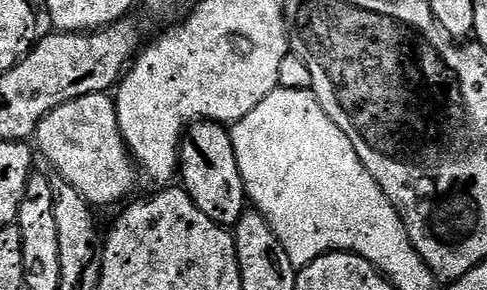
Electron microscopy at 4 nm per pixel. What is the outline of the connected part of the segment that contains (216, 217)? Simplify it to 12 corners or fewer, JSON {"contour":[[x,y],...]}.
{"contour":[[197,121],[180,141],[178,179],[220,227],[246,196],[227,126]]}

